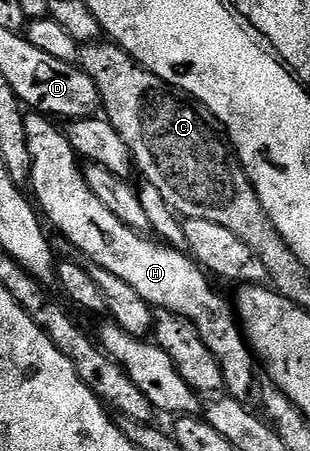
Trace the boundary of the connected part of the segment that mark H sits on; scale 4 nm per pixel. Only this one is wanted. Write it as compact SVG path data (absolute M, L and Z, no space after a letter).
M27 114L24 115L23 121L29 142L29 154L31 155L29 188L35 191L34 203L41 209L42 215L46 217L49 224L49 219L51 219L52 226L60 228L67 235L68 242L73 247L80 248L92 260L90 263L94 267L109 270L109 274L117 274L117 278L129 282L129 286L133 286L133 290L137 290L137 294L141 294L141 298L146 304L150 304L152 309L164 308L173 314L185 317L197 330L197 334L201 334L205 346L209 346L209 350L213 350L213 354L221 366L226 395L239 400L242 404L250 405L251 399L254 396L256 399L257 396L257 388L255 392L255 364L257 365L257 360L239 327L232 305L228 301L226 304L215 293L214 286L210 284L212 281L209 279L208 273L200 268L186 251L173 248L158 239L148 238L144 233L135 232L129 226L125 226L125 222L121 222L121 218L117 218L117 214L113 214L113 210L109 210L109 206L105 206L105 202L101 202L101 198L97 198L97 194L93 194L93 190L89 190L83 177L80 157L76 156L74 150L71 149L71 143L67 141L66 135L60 129L58 132L51 125L54 123L48 117L42 114Z

